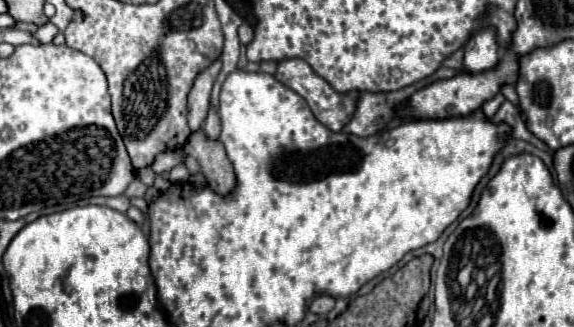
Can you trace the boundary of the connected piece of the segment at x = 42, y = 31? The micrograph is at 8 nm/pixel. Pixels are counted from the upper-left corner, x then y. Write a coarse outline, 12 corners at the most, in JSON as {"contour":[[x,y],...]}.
{"contour":[[45,23],[35,31],[41,43],[51,43],[57,35],[53,23]]}

